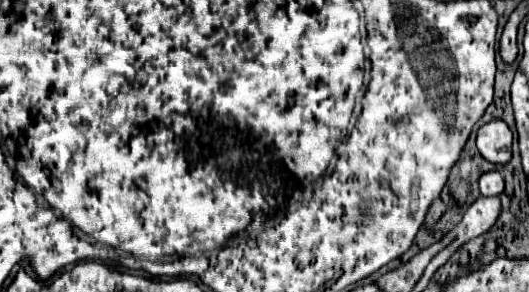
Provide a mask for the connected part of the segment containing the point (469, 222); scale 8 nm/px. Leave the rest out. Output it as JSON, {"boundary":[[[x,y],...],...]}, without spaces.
{"boundary":[[[480,197],[476,203],[472,203],[468,207],[464,219],[454,227],[452,233],[448,233],[444,237],[444,241],[452,243],[462,233],[466,235],[468,241],[488,233],[492,229],[492,225],[498,221],[500,211],[502,211],[502,205],[500,205],[498,197]]]}

